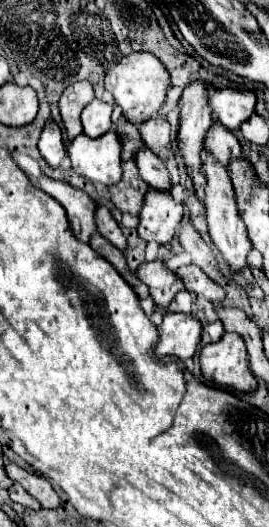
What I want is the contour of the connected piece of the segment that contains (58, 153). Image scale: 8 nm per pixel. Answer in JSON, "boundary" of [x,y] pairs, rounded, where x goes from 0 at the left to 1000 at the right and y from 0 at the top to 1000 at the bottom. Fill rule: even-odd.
{"boundary":[[[175,228],[160,250],[152,250],[152,266],[145,266],[145,285],[160,292],[160,300],[197,315],[227,315],[234,300],[242,300],[242,277],[234,277],[234,266],[227,266],[227,243],[212,231],[197,228]]]}

